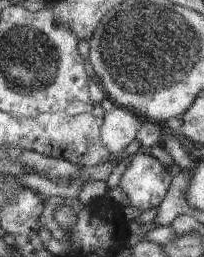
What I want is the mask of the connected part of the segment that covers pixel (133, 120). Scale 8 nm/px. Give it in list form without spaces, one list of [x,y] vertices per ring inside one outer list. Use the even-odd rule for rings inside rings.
[[[114,106],[103,115],[103,124],[99,128],[104,144],[112,154],[120,153],[125,146],[135,139],[144,118],[134,114],[129,108]]]

